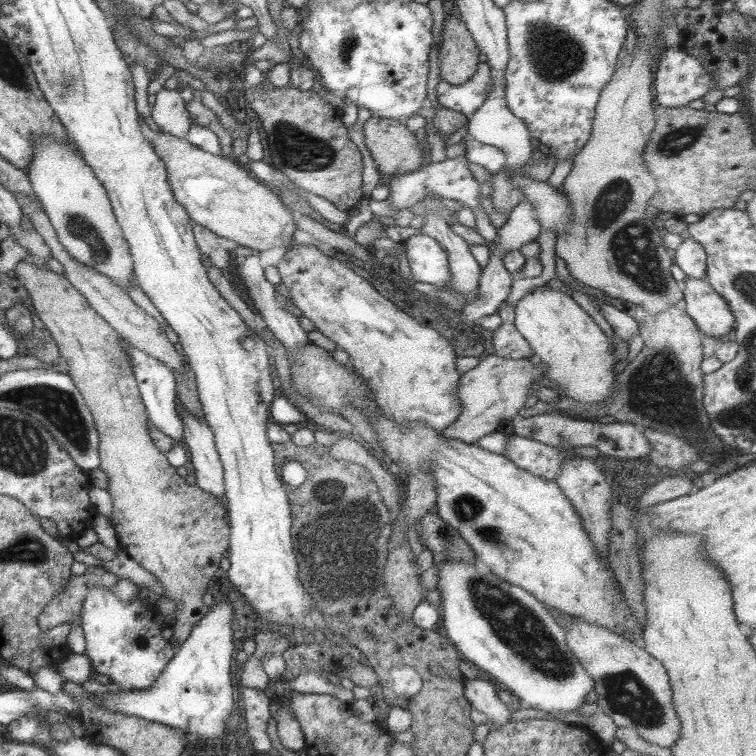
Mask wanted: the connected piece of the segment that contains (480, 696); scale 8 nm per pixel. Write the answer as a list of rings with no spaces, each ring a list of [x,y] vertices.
[[[483,676],[475,679],[464,679],[462,682],[462,693],[470,708],[485,714],[489,722],[495,725],[507,724],[509,712],[497,696],[495,686],[485,682]]]

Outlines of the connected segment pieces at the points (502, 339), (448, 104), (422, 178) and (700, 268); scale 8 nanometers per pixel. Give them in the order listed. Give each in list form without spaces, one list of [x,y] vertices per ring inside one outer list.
[[[501,304],[496,313],[500,316],[500,327],[492,332],[492,344],[499,358],[524,359],[532,353],[529,343],[516,331],[513,324],[514,306]]]
[[[478,64],[476,71],[467,82],[451,85],[439,81],[435,86],[437,102],[446,109],[454,110],[465,116],[475,112],[481,103],[485,102],[491,92],[491,77],[489,65]]]
[[[464,152],[463,155],[457,158],[447,158],[443,160],[443,162],[431,163],[415,172],[397,176],[391,175],[384,180],[385,184],[388,186],[386,201],[389,203],[389,206],[393,206],[394,210],[398,211],[402,208],[409,208],[409,206],[421,200],[422,196],[427,193],[436,194],[440,196],[441,199],[445,198],[445,200],[459,200],[459,202],[462,202],[467,208],[472,210],[475,220],[475,232],[486,241],[493,241],[494,238],[496,238],[496,229],[491,225],[489,217],[487,217],[487,214],[479,205],[477,194],[480,193],[480,184],[475,181],[475,176],[468,171],[467,163],[469,163],[469,161],[467,161]]]
[[[682,239],[671,256],[672,264],[676,264],[687,277],[697,280],[704,280],[706,277],[706,254],[693,239]]]

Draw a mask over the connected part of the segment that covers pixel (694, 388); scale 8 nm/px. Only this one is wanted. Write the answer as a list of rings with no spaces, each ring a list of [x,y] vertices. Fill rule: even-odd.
[[[555,255],[555,276],[562,283],[568,285],[574,291],[579,291],[586,294],[588,297],[594,298],[598,304],[595,307],[599,308],[599,304],[605,304],[607,306],[613,306],[621,312],[628,314],[638,324],[638,335],[643,341],[640,351],[634,356],[630,356],[630,361],[624,369],[615,374],[614,387],[612,388],[610,397],[601,401],[600,403],[580,403],[571,398],[561,398],[555,402],[541,402],[537,400],[536,403],[527,408],[521,408],[517,411],[516,415],[527,418],[528,416],[543,414],[551,411],[561,411],[564,415],[569,415],[574,418],[597,420],[599,417],[609,414],[613,416],[614,420],[620,423],[631,423],[640,428],[652,428],[655,431],[666,432],[672,434],[675,437],[681,437],[684,441],[687,441],[691,446],[694,446],[698,450],[699,460],[711,464],[711,470],[709,474],[713,474],[715,478],[731,472],[731,470],[737,470],[741,466],[745,466],[747,462],[753,460],[751,454],[739,454],[737,451],[733,452],[730,448],[727,448],[719,438],[717,438],[709,428],[708,416],[702,407],[702,372],[700,371],[701,361],[704,359],[702,355],[702,344],[700,330],[695,326],[692,318],[681,307],[681,303],[673,304],[673,306],[667,307],[664,311],[656,313],[648,313],[641,307],[635,306],[635,304],[625,303],[619,299],[614,299],[605,296],[603,292],[591,288],[591,286],[585,286],[581,282],[577,282],[575,278],[571,278],[564,260],[561,260]]]

